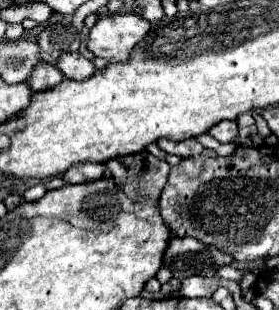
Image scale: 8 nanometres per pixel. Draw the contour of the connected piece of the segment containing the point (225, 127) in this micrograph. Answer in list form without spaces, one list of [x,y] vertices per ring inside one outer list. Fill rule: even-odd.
[[[221,121],[215,127],[211,127],[207,133],[221,143],[229,143],[237,135],[237,121]]]

